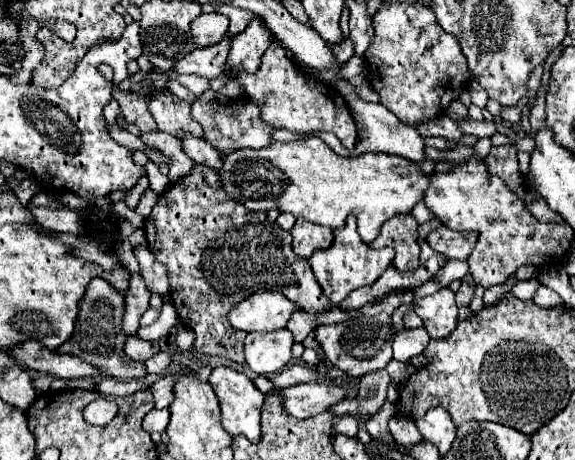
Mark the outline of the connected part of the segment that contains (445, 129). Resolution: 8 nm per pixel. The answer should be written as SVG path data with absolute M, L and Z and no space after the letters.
M448 116L434 118L430 122L420 122L416 128L418 128L418 132L422 136L442 136L442 138L446 138L450 142L458 142L464 136L460 126L454 120L450 120Z

